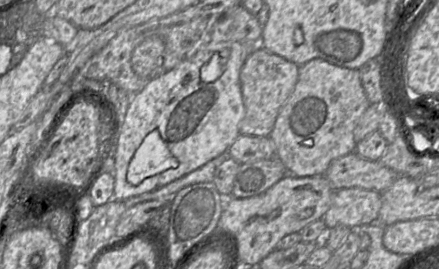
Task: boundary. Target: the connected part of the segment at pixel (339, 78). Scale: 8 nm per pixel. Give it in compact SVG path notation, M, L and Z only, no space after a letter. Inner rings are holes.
M314 58L298 68L298 79L293 92L279 110L269 135L279 158L288 173L297 177L324 175L330 163L355 151L354 129L370 102L362 87L359 69L349 69Z

